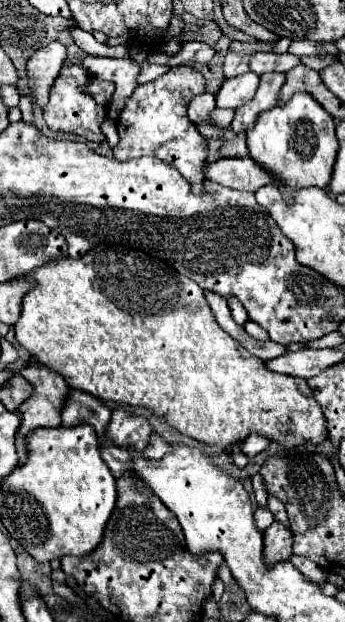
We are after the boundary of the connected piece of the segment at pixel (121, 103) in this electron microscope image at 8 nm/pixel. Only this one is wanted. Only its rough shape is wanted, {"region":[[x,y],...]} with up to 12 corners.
{"region":[[81,54],[91,76],[111,80],[117,90],[109,118],[117,122],[137,86],[141,62]]}

